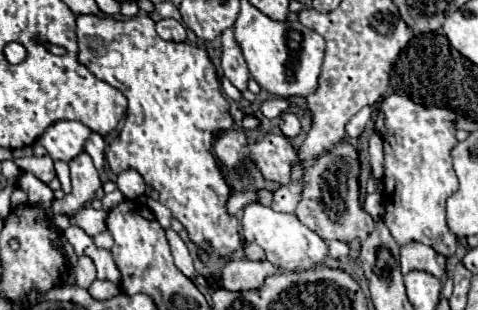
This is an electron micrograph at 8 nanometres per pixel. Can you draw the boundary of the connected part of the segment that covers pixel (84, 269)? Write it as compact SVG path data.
M88 256L78 258L74 272L76 272L76 284L82 288L88 288L96 280L96 266Z

